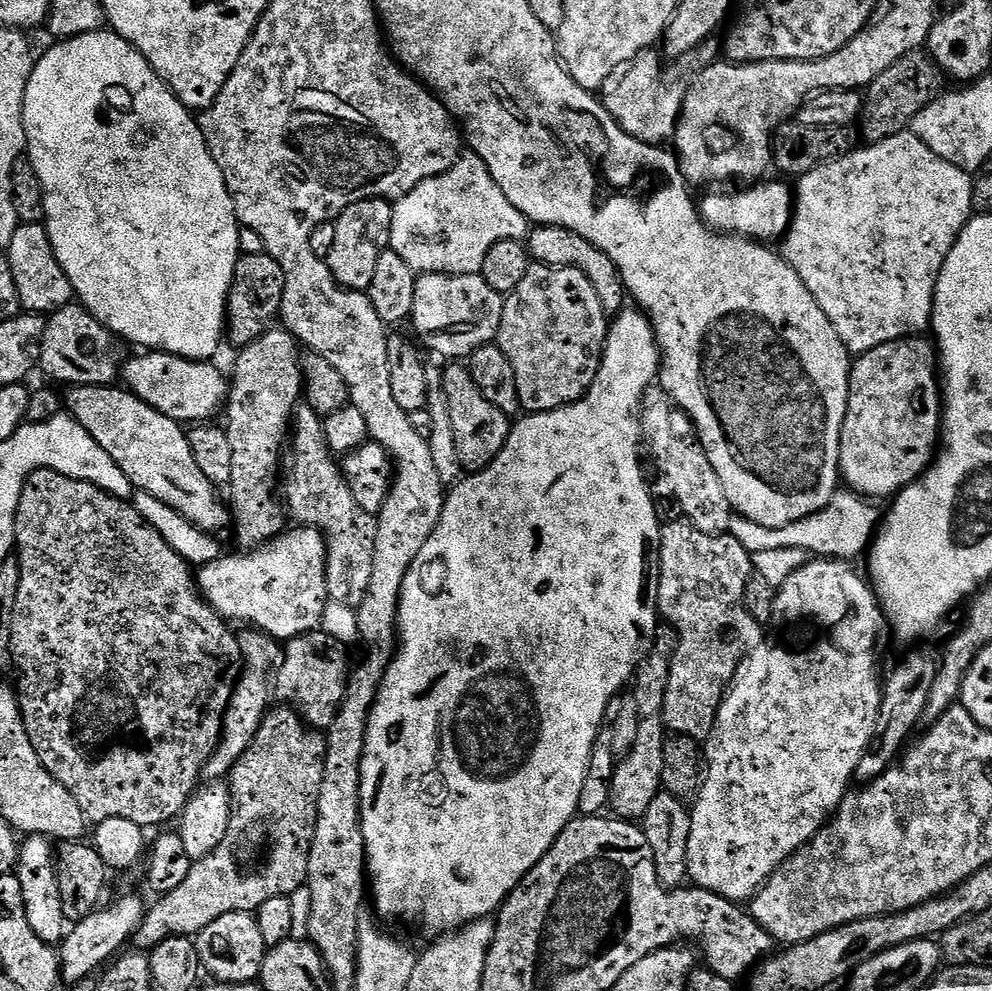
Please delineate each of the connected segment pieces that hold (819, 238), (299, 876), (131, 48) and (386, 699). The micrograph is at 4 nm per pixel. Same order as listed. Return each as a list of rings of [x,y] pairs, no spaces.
[[[911,130],[902,134],[894,134],[894,138],[886,138],[877,144],[865,143],[856,151],[818,166],[799,177],[797,184],[800,185],[795,185],[794,188],[792,225],[782,237],[782,245],[784,244],[782,255],[790,267],[802,278],[802,282],[806,282],[806,288],[810,290],[810,294],[814,294],[818,306],[822,306],[834,330],[838,330],[849,353],[869,352],[874,350],[874,346],[882,346],[886,342],[895,340],[907,340],[910,336],[920,336],[927,333],[924,332],[927,328],[929,331],[933,327],[932,308],[936,304],[936,283],[940,277],[940,271],[954,242],[974,215],[972,211],[973,183],[973,177],[969,173],[959,169],[953,162],[948,162],[938,154],[934,154],[934,151],[922,142],[922,138],[916,137]]]
[[[291,706],[273,707],[264,717],[254,742],[242,754],[227,777],[228,794],[232,798],[230,826],[218,846],[206,858],[195,861],[186,874],[186,882],[175,890],[163,893],[156,905],[144,913],[144,920],[136,929],[134,944],[137,949],[157,948],[171,936],[191,936],[201,932],[222,914],[255,913],[266,898],[291,896],[308,883],[310,842],[314,842],[314,826],[318,822],[318,798],[322,790],[324,763],[328,742],[323,731],[304,723],[303,716]]]
[[[101,30],[61,39],[41,60],[39,57],[33,63],[30,82],[26,82],[24,125],[28,139],[26,155],[33,164],[44,195],[42,223],[48,229],[50,246],[54,246],[54,254],[66,278],[70,278],[75,299],[129,345],[141,344],[141,349],[169,352],[188,360],[211,361],[220,348],[220,339],[223,341],[226,336],[228,292],[241,257],[239,234],[242,225],[236,219],[232,196],[222,178],[222,170],[218,170],[206,146],[197,117],[170,91],[164,79],[133,44],[114,31]]]
[[[625,310],[619,313],[611,321],[608,337],[604,343],[604,357],[588,393],[582,399],[562,406],[558,410],[533,412],[525,415],[523,417],[525,420],[517,419],[512,425],[512,433],[506,438],[506,446],[502,446],[498,458],[494,458],[494,462],[489,464],[487,468],[473,471],[471,474],[465,475],[459,482],[451,485],[450,491],[445,495],[444,509],[438,518],[438,526],[434,530],[434,534],[430,534],[426,546],[422,546],[418,558],[414,558],[414,562],[406,574],[406,582],[402,582],[396,657],[393,658],[386,670],[372,712],[368,716],[364,753],[360,763],[360,821],[362,822],[362,838],[368,855],[366,872],[370,877],[370,896],[376,899],[377,910],[392,920],[409,920],[412,924],[421,924],[426,931],[434,932],[433,934],[445,934],[455,932],[456,929],[460,929],[465,924],[489,917],[499,909],[500,905],[504,903],[504,899],[522,883],[525,874],[548,853],[550,846],[558,838],[558,834],[562,834],[562,830],[577,815],[580,795],[582,794],[582,782],[586,782],[592,747],[596,745],[596,736],[605,723],[604,711],[607,710],[608,703],[615,698],[616,691],[627,680],[629,683],[635,677],[636,669],[639,668],[640,663],[656,647],[656,629],[658,627],[656,599],[658,598],[658,582],[660,581],[662,519],[660,520],[659,514],[656,513],[656,504],[652,501],[652,492],[648,489],[648,480],[644,477],[643,466],[640,465],[640,444],[642,448],[640,420],[642,405],[645,403],[650,389],[657,383],[661,359],[660,346],[656,343],[656,334],[653,332],[652,323],[647,316],[639,310],[633,310],[633,312]]]

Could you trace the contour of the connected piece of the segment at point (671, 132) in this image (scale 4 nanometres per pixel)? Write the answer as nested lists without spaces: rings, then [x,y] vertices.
[[[659,51],[641,52],[611,85],[612,92],[603,93],[602,103],[604,109],[618,122],[618,126],[626,130],[626,134],[647,144],[664,146],[675,137],[680,111],[684,106],[686,84],[664,72],[660,60],[662,56]]]

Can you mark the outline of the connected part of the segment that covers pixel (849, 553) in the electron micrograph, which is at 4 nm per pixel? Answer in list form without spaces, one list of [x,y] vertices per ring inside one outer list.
[[[838,490],[834,498],[822,510],[810,514],[806,518],[798,518],[798,522],[790,522],[790,526],[767,528],[758,526],[758,522],[748,520],[739,514],[733,515],[730,534],[748,552],[812,552],[813,557],[830,560],[855,561],[855,556],[863,557],[869,551],[878,525],[882,520],[882,512],[875,508],[871,499],[860,496],[851,490]]]

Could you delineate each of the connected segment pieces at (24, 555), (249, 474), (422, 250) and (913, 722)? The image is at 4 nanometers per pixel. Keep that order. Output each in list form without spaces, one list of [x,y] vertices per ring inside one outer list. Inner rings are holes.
[[[52,468],[32,472],[22,486],[16,511],[14,556],[20,561],[20,581],[18,602],[14,602],[12,663],[15,671],[20,671],[18,699],[26,734],[42,766],[46,766],[51,776],[62,782],[70,794],[74,794],[74,802],[82,806],[89,821],[126,818],[126,822],[134,822],[145,830],[151,830],[155,824],[164,824],[167,820],[175,821],[192,799],[205,764],[220,745],[224,715],[232,693],[236,691],[244,662],[237,633],[228,629],[231,627],[224,617],[217,614],[200,595],[198,580],[190,565],[172,549],[166,538],[162,538],[162,534],[158,534],[158,530],[154,530],[154,526],[144,521],[136,507],[90,482],[58,474]]]
[[[280,326],[269,328],[258,339],[243,345],[237,352],[240,353],[236,356],[236,369],[230,372],[230,391],[226,401],[226,431],[230,438],[230,450],[234,453],[234,458],[230,461],[230,520],[234,528],[236,524],[236,540],[244,547],[241,549],[255,550],[261,544],[275,540],[286,528],[286,508],[281,497],[280,500],[276,497],[276,471],[280,468],[280,451],[283,448],[285,451],[286,441],[290,436],[290,425],[302,400],[302,352],[296,337]]]
[[[468,150],[442,175],[424,180],[392,204],[390,248],[417,274],[476,274],[494,242],[524,240],[530,222],[498,190],[486,162]]]
[[[924,646],[913,647],[916,649],[889,676],[887,673],[883,681],[884,697],[878,714],[876,733],[870,742],[868,753],[864,755],[862,762],[858,762],[858,770],[854,777],[857,785],[871,784],[886,769],[893,767],[901,759],[906,745],[913,739],[912,731],[918,726],[921,727],[926,702],[930,698],[934,678],[940,669],[940,656],[932,653],[928,648],[920,647]]]

